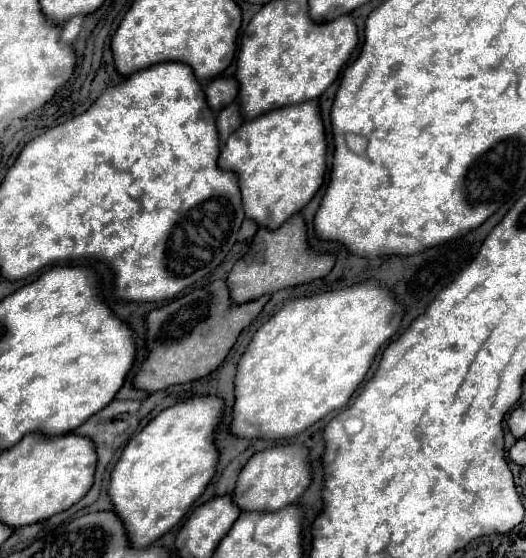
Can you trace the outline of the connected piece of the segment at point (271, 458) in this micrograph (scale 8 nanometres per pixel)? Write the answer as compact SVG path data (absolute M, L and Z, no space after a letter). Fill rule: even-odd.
M273 445L255 453L247 461L243 471L239 473L233 499L243 511L277 511L285 505L295 503L307 491L311 481L313 473L309 463L309 449L305 445Z

